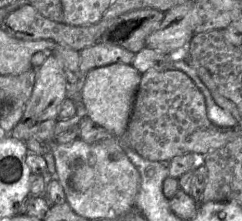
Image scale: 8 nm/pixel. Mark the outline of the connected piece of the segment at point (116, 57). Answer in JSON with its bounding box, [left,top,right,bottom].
[79,42,135,82]

